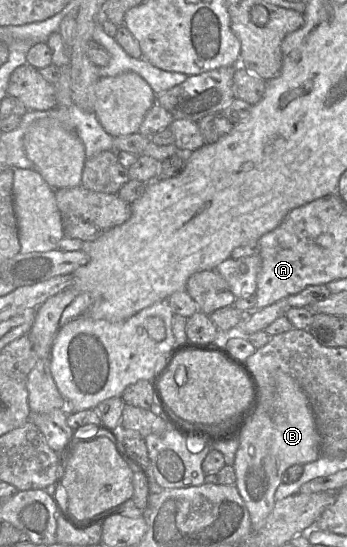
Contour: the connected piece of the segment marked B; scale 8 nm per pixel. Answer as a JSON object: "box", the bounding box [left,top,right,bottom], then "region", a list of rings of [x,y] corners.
{"box":[232,370,321,531],"region":[[[276,370],[272,372],[272,377],[274,379],[273,387],[268,384],[260,388],[259,406],[242,431],[232,465],[236,475],[235,486],[250,514],[252,531],[261,529],[272,512],[276,503],[275,492],[278,486],[283,483],[284,472],[295,464],[311,463],[321,456],[321,438],[307,395],[289,374]]]}

